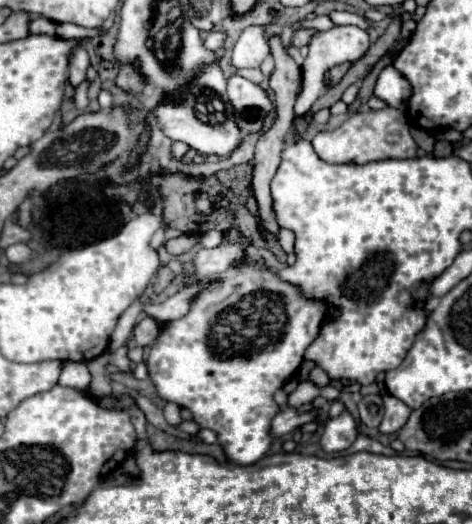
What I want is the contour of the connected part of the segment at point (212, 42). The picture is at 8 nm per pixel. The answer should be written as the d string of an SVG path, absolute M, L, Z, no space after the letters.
M210 31L208 37L206 37L206 41L204 41L204 45L208 49L212 49L212 51L220 51L222 45L224 45L224 39L226 39L224 31Z

